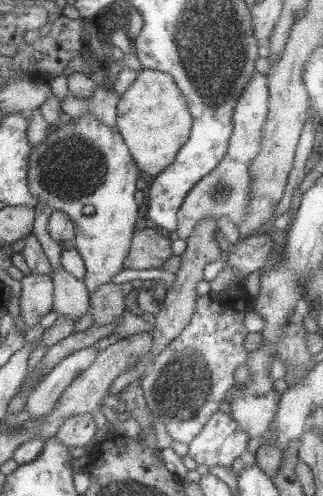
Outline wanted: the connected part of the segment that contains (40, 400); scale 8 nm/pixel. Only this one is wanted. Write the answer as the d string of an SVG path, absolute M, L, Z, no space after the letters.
M93 346L75 350L62 357L57 365L43 375L26 399L25 410L31 414L31 417L38 420L42 415L48 414L66 385L87 369L97 354L98 350Z

